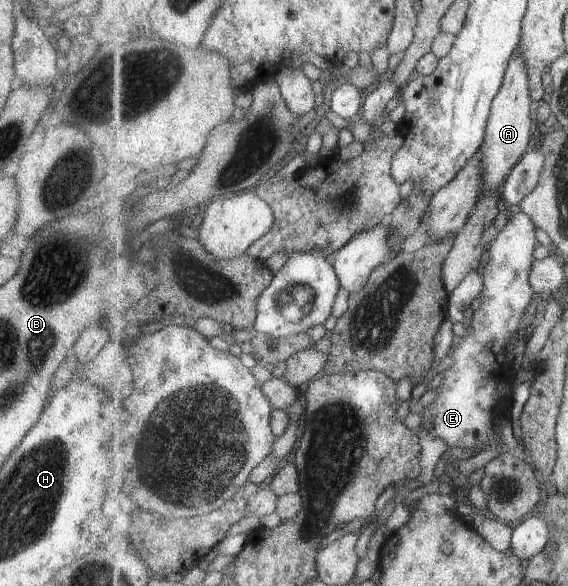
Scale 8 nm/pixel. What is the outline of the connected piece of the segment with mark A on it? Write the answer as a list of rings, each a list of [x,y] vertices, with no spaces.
[[[516,48],[511,57],[504,81],[493,101],[485,131],[486,137],[481,147],[484,187],[481,197],[488,192],[500,190],[516,164],[526,155],[532,146],[532,98],[529,84],[529,69],[521,56],[521,49]]]

